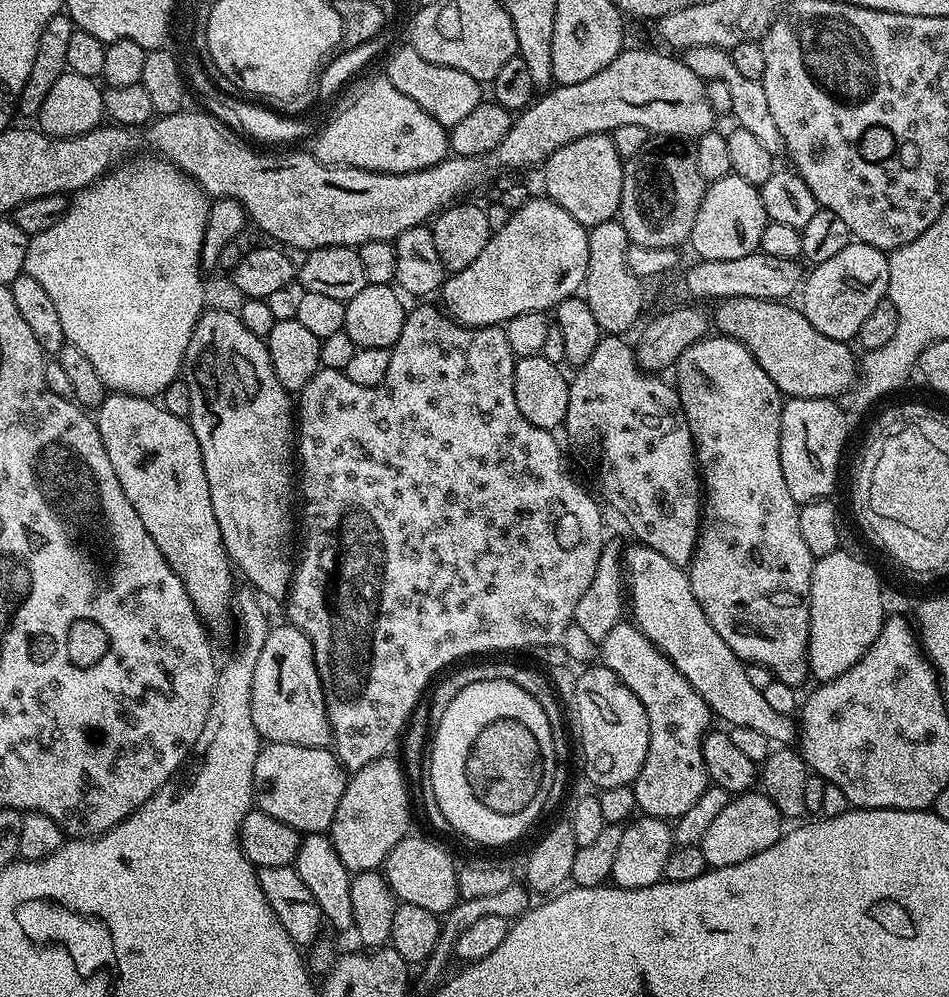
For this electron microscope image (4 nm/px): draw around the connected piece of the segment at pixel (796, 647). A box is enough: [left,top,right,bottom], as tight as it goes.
[674,334,814,686]

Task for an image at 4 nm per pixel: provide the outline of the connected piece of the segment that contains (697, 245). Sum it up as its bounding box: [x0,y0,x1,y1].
[690,176,768,260]

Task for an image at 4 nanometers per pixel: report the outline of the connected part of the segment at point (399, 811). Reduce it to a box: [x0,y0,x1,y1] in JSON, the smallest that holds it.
[330,754,410,873]

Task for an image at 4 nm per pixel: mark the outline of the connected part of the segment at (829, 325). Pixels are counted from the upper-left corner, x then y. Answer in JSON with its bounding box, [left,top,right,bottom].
[802,242,888,341]

